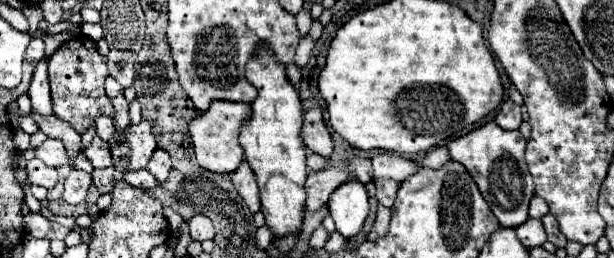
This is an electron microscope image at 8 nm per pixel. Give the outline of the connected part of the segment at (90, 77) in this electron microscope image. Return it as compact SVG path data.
M74 36L68 42L58 48L50 60L48 60L48 74L50 74L50 88L52 88L52 104L54 114L68 124L78 134L84 134L90 126L94 126L96 116L106 114L114 116L114 108L110 104L110 98L104 92L104 80L108 76L106 70L106 58L98 54L96 42L88 36Z

